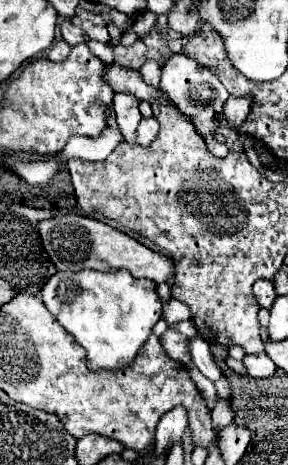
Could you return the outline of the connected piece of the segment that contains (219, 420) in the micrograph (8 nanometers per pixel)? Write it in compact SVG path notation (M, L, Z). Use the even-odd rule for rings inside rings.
M217 397L215 406L211 412L213 428L218 433L233 421L233 412L229 401Z

